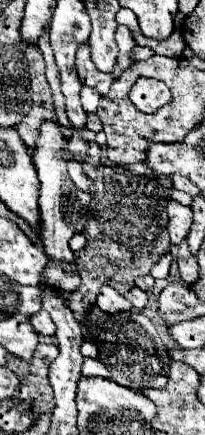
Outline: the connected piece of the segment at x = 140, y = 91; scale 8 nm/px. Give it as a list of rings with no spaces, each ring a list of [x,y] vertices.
[[[142,77],[132,87],[129,98],[139,111],[154,113],[156,109],[166,105],[172,99],[172,95],[162,81]]]

